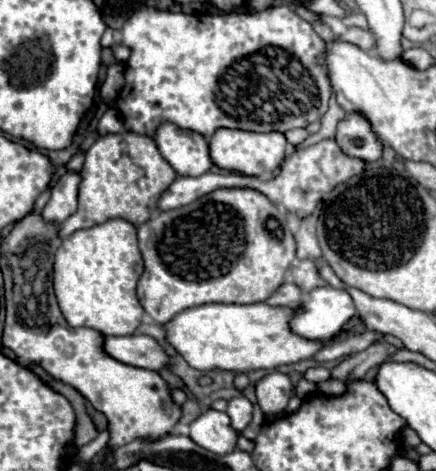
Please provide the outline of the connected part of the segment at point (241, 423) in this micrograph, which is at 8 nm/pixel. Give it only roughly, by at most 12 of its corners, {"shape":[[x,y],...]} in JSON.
{"shape":[[232,398],[226,414],[230,426],[242,432],[252,420],[248,398]]}

